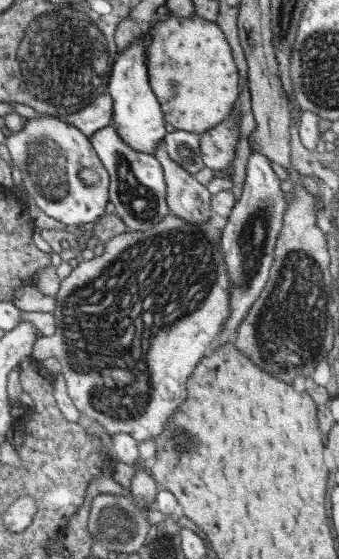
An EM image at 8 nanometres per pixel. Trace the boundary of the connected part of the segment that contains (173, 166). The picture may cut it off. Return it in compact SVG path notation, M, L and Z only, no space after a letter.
M166 143L159 145L154 156L161 162L168 185L167 199L170 210L177 217L199 224L212 215L212 197L207 185L201 185L167 151Z

